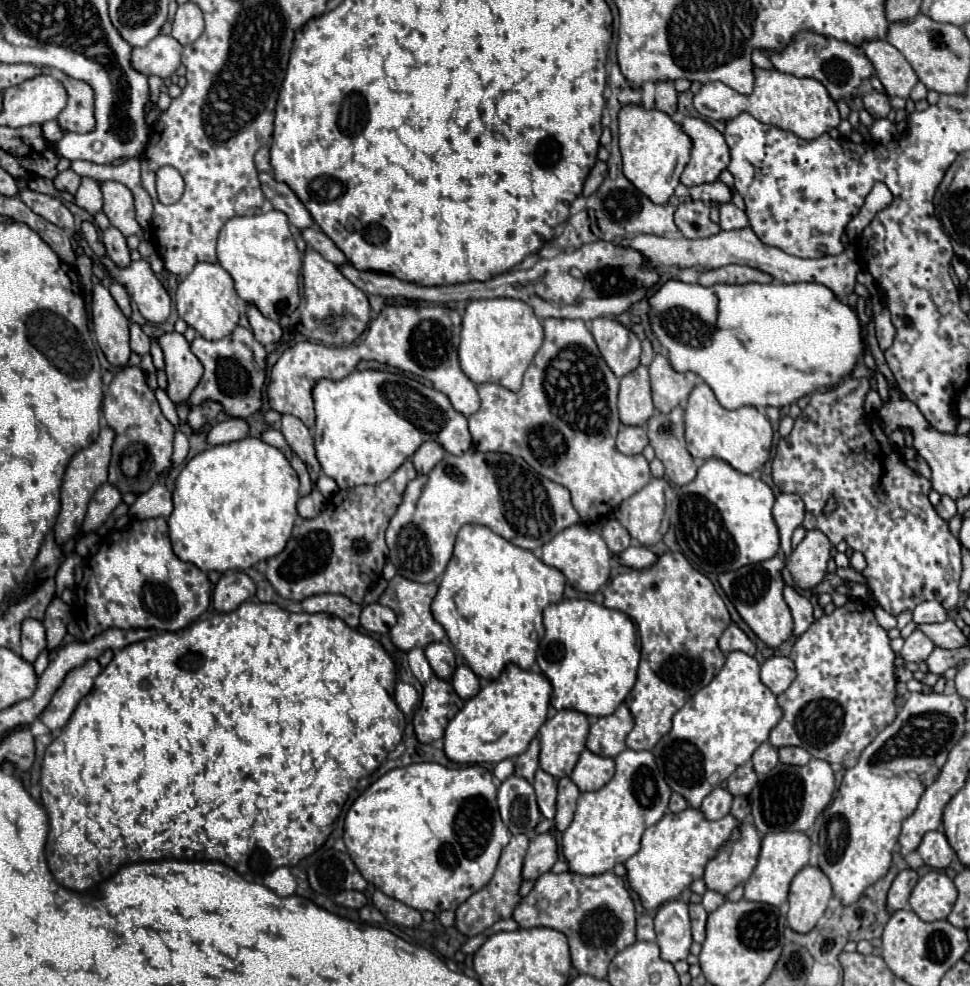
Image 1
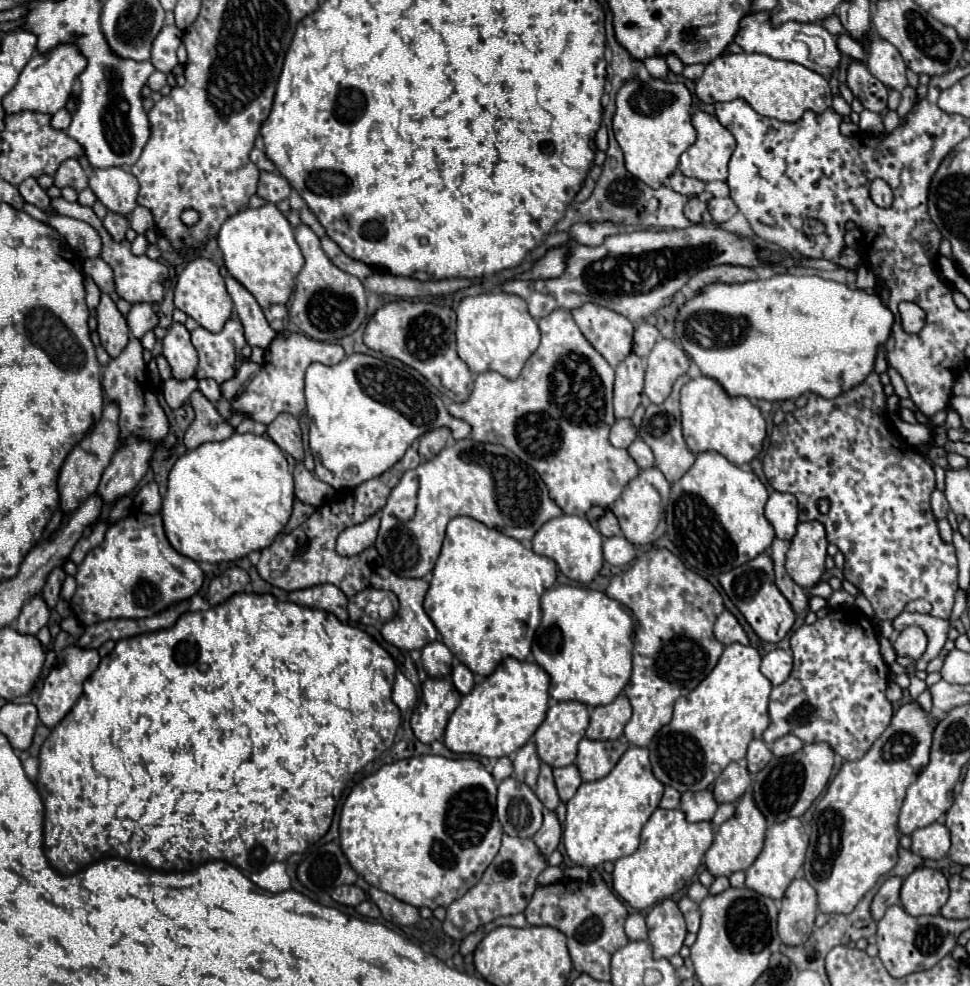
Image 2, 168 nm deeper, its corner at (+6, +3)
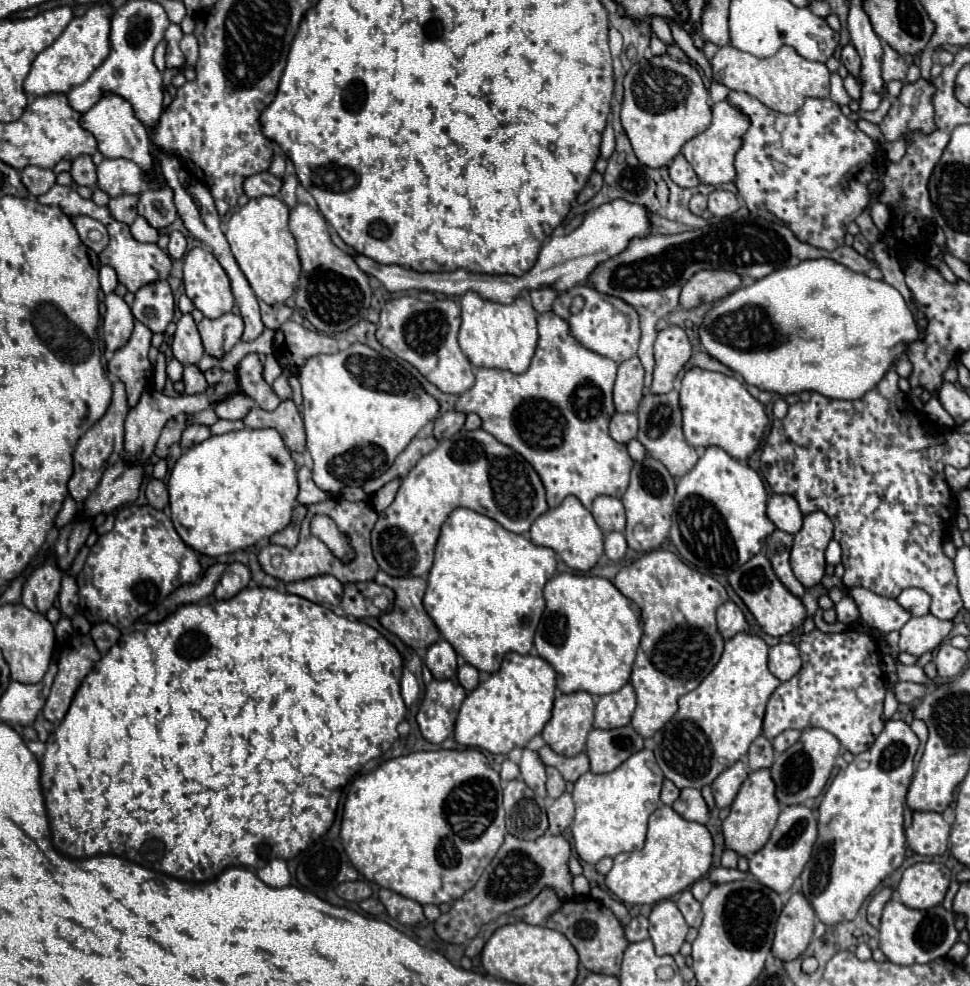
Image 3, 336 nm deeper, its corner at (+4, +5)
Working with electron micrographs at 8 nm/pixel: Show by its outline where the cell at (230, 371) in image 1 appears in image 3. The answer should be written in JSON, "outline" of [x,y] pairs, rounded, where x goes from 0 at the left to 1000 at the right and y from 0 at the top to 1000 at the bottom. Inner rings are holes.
{"outline":[[[232,317],[224,324],[213,324],[205,328],[205,338],[209,352],[218,362],[228,362],[232,358],[232,348],[244,348],[248,344],[251,324],[242,317]]]}

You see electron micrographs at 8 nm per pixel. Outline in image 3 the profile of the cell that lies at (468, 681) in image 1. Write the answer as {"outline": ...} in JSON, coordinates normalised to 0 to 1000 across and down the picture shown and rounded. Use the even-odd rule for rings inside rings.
{"outline":[[[477,674],[471,681],[471,689],[481,701],[488,701],[494,695],[494,681],[488,674]]]}

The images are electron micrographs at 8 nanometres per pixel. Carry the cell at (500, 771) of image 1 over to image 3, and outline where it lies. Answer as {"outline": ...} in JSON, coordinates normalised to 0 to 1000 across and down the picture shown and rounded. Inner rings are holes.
{"outline":[[[521,770],[519,776],[516,776],[516,790],[519,790],[519,794],[529,792],[529,790],[533,790],[533,788],[535,788],[535,778],[533,778],[529,772]]]}

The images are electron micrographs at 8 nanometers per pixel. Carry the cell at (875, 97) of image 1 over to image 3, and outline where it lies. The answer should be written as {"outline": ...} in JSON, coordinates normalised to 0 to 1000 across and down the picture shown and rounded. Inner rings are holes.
{"outline":[[[871,46],[867,50],[867,64],[875,70],[875,74],[879,74],[884,78],[886,68],[888,68],[888,60],[886,60],[886,56],[884,56],[884,52],[881,52],[879,46]]]}

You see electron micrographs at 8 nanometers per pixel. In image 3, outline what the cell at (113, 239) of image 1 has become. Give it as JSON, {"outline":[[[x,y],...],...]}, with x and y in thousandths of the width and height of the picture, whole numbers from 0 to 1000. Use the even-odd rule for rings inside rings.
{"outline":[[[123,198],[112,204],[112,212],[121,224],[135,228],[137,222],[141,220],[141,204],[143,198]]]}

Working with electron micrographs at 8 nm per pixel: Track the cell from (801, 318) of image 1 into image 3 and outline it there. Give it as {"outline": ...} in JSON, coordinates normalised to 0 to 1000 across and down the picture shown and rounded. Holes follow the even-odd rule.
{"outline":[[[846,261],[846,263],[826,265],[820,271],[801,273],[799,277],[776,285],[772,291],[766,291],[766,293],[749,299],[739,309],[735,309],[735,313],[727,319],[725,332],[721,332],[721,340],[723,340],[723,350],[727,352],[729,358],[733,358],[745,370],[756,374],[760,380],[764,380],[772,390],[778,390],[787,397],[797,397],[797,399],[803,399],[803,401],[815,401],[815,399],[826,399],[826,397],[842,397],[842,399],[851,401],[851,403],[857,403],[857,405],[886,405],[894,397],[902,395],[904,388],[919,374],[919,370],[929,360],[933,360],[937,350],[947,342],[947,332],[945,332],[943,322],[941,322],[939,313],[935,311],[933,303],[929,301],[929,297],[921,289],[916,289],[908,283],[898,283],[892,277],[881,277],[881,275],[873,273],[871,269],[865,269],[863,265]]]}

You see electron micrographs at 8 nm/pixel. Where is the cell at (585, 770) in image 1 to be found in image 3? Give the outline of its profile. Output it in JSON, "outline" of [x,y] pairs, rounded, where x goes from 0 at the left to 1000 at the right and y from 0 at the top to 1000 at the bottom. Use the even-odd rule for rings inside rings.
{"outline":[[[644,735],[632,741],[611,739],[605,747],[603,762],[609,770],[611,784],[628,784],[663,758],[663,747],[651,735]]]}

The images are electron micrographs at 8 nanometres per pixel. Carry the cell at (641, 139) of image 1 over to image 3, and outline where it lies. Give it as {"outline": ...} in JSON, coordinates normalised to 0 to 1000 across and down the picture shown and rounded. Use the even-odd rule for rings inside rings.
{"outline":[[[688,54],[657,62],[644,76],[640,125],[657,161],[667,169],[688,169],[702,149],[733,125],[731,92],[721,72]]]}

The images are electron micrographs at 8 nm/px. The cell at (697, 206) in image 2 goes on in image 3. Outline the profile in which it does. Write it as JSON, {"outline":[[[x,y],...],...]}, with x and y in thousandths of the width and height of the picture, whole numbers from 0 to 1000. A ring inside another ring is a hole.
{"outline":[[[716,196],[710,204],[710,212],[712,216],[716,218],[723,218],[727,212],[729,212],[729,198],[723,198],[723,196]]]}

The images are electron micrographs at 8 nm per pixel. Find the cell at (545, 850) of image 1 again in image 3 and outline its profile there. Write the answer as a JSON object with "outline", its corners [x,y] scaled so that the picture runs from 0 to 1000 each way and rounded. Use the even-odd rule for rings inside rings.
{"outline":[[[582,802],[578,808],[574,808],[566,818],[564,829],[566,829],[566,843],[570,847],[578,847],[591,835],[593,829],[593,816],[589,804]]]}

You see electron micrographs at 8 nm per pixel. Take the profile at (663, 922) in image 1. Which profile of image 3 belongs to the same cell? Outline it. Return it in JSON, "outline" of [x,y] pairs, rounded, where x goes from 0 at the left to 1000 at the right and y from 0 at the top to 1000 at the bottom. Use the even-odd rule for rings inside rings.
{"outline":[[[679,914],[669,928],[669,948],[679,969],[696,969],[706,956],[710,938],[706,936],[696,914]]]}

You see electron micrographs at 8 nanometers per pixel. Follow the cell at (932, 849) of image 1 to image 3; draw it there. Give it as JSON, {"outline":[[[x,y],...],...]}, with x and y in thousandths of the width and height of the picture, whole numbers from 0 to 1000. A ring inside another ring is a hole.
{"outline":[[[943,823],[941,835],[935,839],[935,855],[947,867],[972,867],[978,855],[978,837],[964,823]]]}

